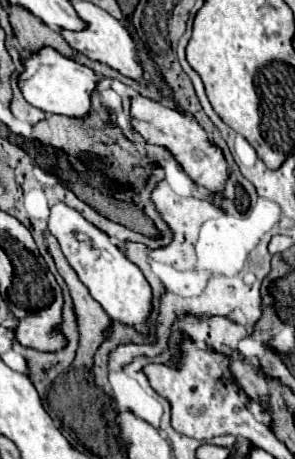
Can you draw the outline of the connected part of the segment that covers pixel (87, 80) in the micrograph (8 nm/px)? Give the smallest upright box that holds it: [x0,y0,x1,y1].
[17,49,97,117]

